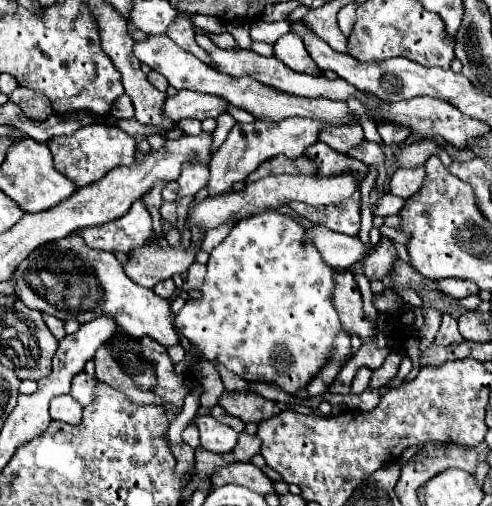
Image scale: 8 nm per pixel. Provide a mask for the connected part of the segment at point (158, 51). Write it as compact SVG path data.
M151 35L147 41L135 43L135 55L141 63L147 63L153 71L159 71L169 85L175 89L193 89L201 93L211 93L211 95L221 95L223 99L229 99L239 109L245 109L253 113L257 119L273 119L281 121L287 117L311 117L311 119L337 119L337 115L345 115L347 103L345 101L329 101L329 99L305 99L305 97L295 97L295 95L285 95L273 87L267 87L263 83L257 83L255 79L249 77L231 77L225 75L205 63L201 63L197 57L189 55L177 43L173 43L167 35Z

